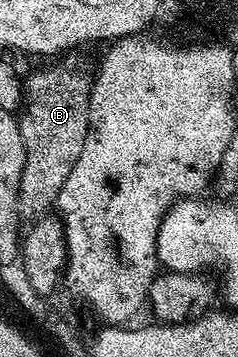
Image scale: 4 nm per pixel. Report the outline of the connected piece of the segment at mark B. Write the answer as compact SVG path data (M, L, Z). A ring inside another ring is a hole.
M76 55L53 60L48 63L53 65L34 70L22 81L24 100L18 120L27 161L19 185L19 205L21 218L26 221L40 220L51 212L85 146L94 77L88 74L88 65L82 58L72 56Z

